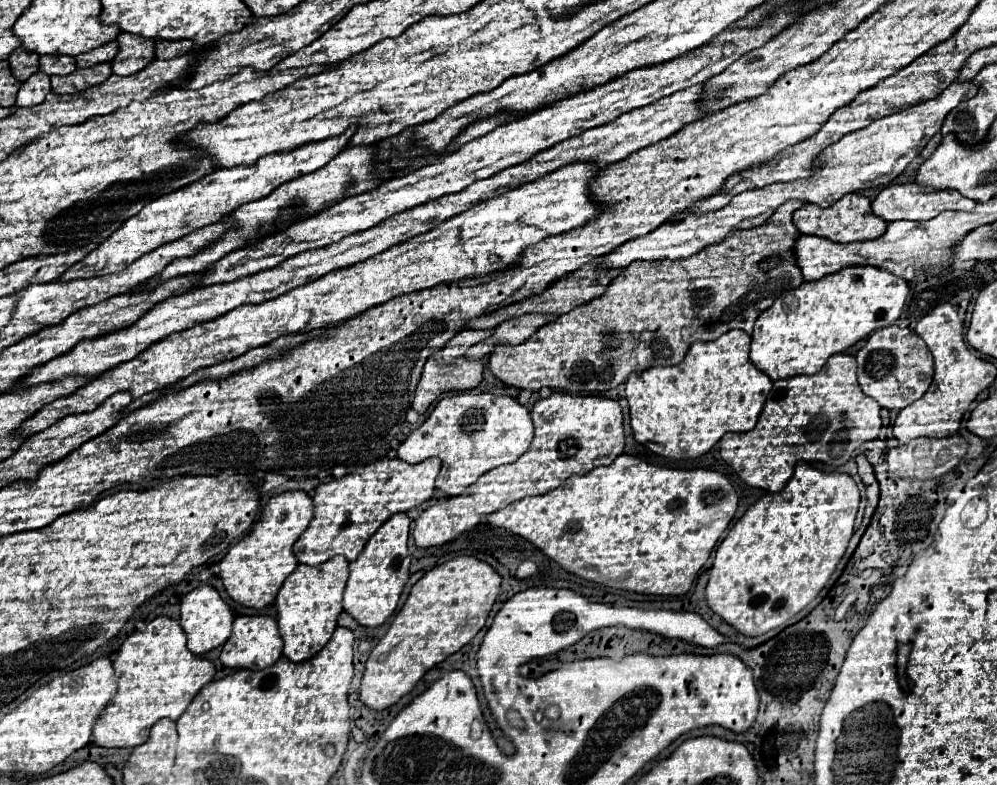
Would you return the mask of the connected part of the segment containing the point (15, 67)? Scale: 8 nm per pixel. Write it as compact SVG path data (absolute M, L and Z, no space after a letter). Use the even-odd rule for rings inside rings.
M17 47L11 53L9 63L11 63L13 75L19 77L19 81L25 81L29 75L33 75L33 73L39 71L39 55L27 51L25 47Z

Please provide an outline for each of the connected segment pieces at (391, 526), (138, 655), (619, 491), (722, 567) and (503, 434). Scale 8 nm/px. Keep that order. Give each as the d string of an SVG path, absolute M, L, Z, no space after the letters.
M397 513L387 519L385 525L367 541L361 555L349 563L349 581L343 593L343 609L363 627L383 625L397 609L401 591L409 579L409 517L407 513Z
M157 617L145 631L137 631L125 639L113 661L117 693L105 707L101 719L93 725L91 741L99 747L137 747L147 741L151 725L159 719L179 719L193 697L215 677L215 665L205 657L189 651L185 633L175 619Z
M623 453L609 467L597 467L597 469L589 471L587 475L571 475L561 487L557 487L545 495L515 501L515 503L507 505L507 509L487 515L487 521L493 527L503 527L515 535L521 535L523 539L527 539L529 543L539 547L549 559L557 561L565 571L569 571L581 579L595 581L599 585L619 589L619 591L633 591L633 593L645 593L645 595L685 595L693 587L699 569L707 563L715 543L719 541L723 531L729 527L731 519L735 517L735 511L737 511L737 495L735 495L731 481L725 475L711 471L711 469L671 469L667 466L651 465L639 457Z
M801 461L791 481L779 493L767 493L751 505L719 545L713 569L709 569L707 605L745 637L757 637L783 625L805 609L829 581L853 535L857 507L859 489L851 475L823 473Z
M453 393L441 399L427 421L415 429L399 447L399 459L417 463L427 457L439 457L443 467L437 477L437 489L455 497L475 483L483 473L517 461L533 441L533 423L529 411L511 397L491 393L471 395Z

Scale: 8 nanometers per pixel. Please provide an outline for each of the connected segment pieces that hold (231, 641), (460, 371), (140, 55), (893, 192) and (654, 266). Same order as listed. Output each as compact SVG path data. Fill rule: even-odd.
M241 615L235 619L233 633L227 639L227 643L223 645L219 659L225 667L259 671L259 669L271 667L281 655L283 655L283 641L281 641L279 629L277 629L277 621L273 617L263 617L263 615L257 615L257 617Z
M465 329L465 331L459 331L449 343L447 347L435 351L433 357L427 359L425 363L425 369L423 369L423 375L421 375L421 381L417 385L417 391L415 391L415 399L413 399L413 409L417 413L425 413L433 403L437 403L437 397L441 393L449 393L449 391L469 391L469 389L475 389L481 381L483 381L483 369L485 369L485 363L483 361L471 361L471 359L465 359L465 353L471 345L487 339L489 335L493 333L493 329L489 331L473 331L473 329Z
M121 33L117 37L119 53L111 61L115 75L135 75L155 59L155 41L135 37L133 33Z
M909 183L909 185L891 185L885 187L877 199L873 201L873 213L885 221L899 221L899 219L909 219L909 221L927 221L937 217L941 211L971 211L975 207L975 201L963 197L955 189L933 189L933 191L923 191L919 185Z
M787 201L783 203L767 223L731 233L723 243L711 245L709 249L679 261L635 261L623 269L623 273L611 281L607 293L599 299L593 299L579 309L573 309L561 315L551 325L543 325L529 341L511 347L499 345L489 357L489 369L505 385L539 391L543 387L563 389L567 393L579 391L609 391L625 383L627 377L635 371L643 371L655 365L677 365L683 361L687 349L695 341L717 339L719 335L731 329L743 329L753 333L755 319L769 309L769 305L787 289L799 287L805 279L797 265L797 259L791 255L795 241L799 239L799 229L793 225L793 213L807 205L805 201Z

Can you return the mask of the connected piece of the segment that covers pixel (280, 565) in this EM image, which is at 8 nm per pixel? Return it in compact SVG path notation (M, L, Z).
M287 491L281 495L273 495L259 521L251 527L251 531L235 543L227 555L219 563L219 577L223 581L229 597L243 607L263 609L271 605L281 589L283 581L295 571L297 559L293 555L293 543L307 529L313 519L313 501L305 491Z

